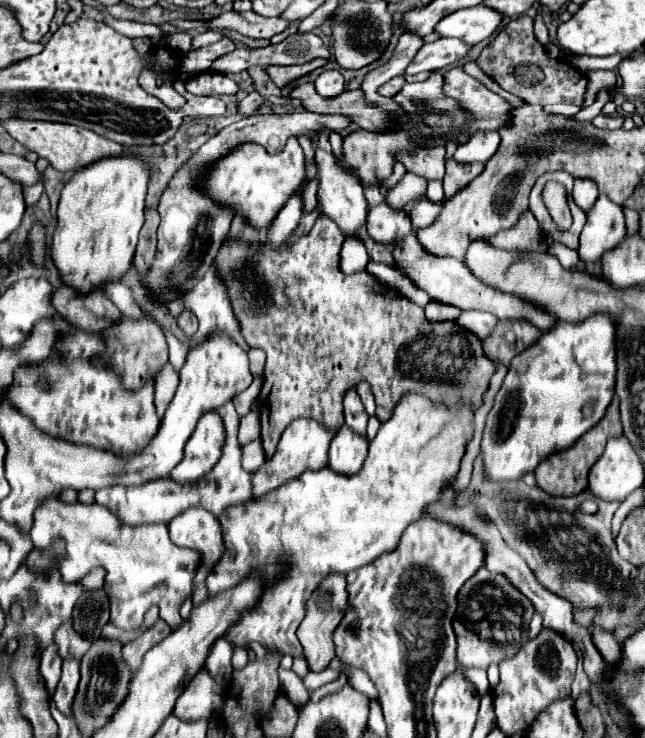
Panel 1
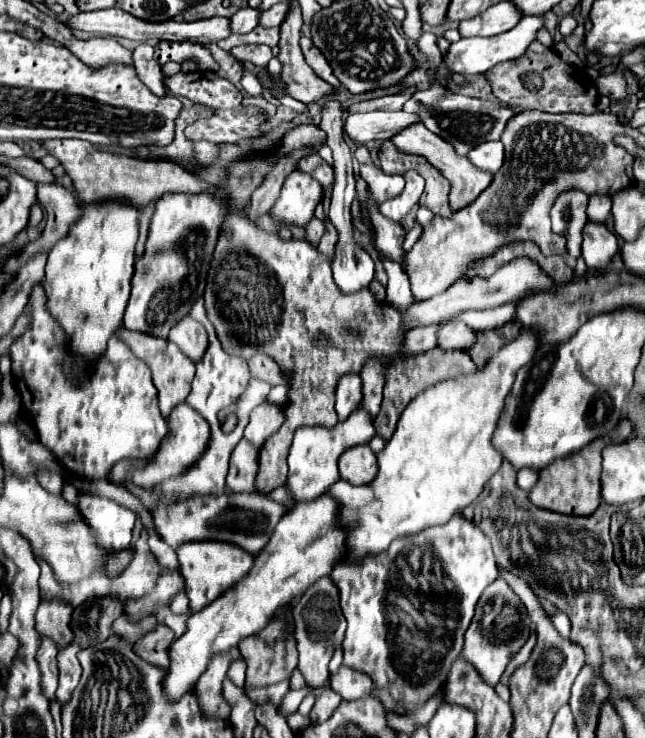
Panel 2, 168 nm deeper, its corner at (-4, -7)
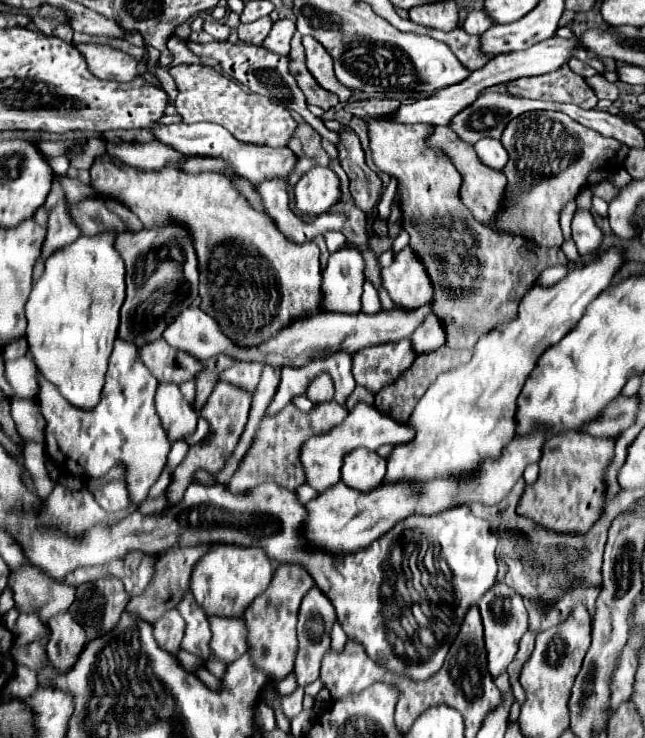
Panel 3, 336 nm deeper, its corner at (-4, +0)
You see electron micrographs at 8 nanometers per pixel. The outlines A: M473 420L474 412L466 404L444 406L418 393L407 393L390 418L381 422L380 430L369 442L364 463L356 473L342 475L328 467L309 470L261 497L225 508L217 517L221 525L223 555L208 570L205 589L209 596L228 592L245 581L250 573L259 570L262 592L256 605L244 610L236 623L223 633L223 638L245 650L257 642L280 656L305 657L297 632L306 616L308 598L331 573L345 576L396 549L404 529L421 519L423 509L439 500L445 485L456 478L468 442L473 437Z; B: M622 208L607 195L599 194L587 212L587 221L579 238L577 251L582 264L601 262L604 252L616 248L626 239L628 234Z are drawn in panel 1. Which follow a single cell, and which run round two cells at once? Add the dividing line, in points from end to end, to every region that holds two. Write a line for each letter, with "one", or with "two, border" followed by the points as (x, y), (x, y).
A: one
B: one

